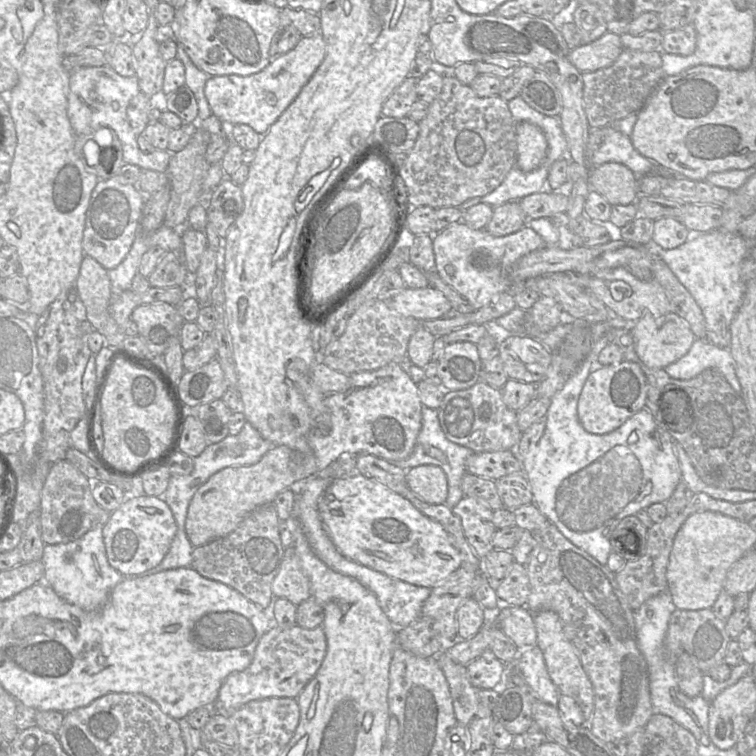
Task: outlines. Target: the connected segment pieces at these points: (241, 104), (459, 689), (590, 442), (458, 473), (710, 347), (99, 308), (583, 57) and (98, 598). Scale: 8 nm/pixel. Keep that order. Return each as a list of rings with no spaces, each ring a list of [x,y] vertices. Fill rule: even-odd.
[[[320,32],[302,37],[297,45],[285,54],[272,58],[260,72],[248,76],[236,74],[210,76],[204,93],[211,112],[226,126],[246,124],[257,133],[265,135],[286,108],[308,83],[326,55],[326,42]],[[272,92],[277,98],[275,105],[266,102],[266,93]]]
[[[441,652],[437,660],[450,688],[457,722],[467,726],[476,716],[492,716],[499,688],[481,689],[473,686],[469,681],[466,665],[454,662],[445,652]]]
[[[608,321],[592,324],[590,330],[591,351],[563,388],[551,398],[545,416],[544,433],[525,455],[522,469],[531,486],[532,503],[568,540],[605,565],[612,551],[610,536],[619,521],[654,503],[665,503],[682,479],[680,463],[672,443],[673,437],[656,423],[646,408],[606,434],[589,433],[579,422],[577,408],[582,389],[590,373],[598,366],[600,350],[609,344],[608,335],[613,333]]]
[[[423,405],[422,427],[412,453],[405,459],[390,462],[405,471],[423,464],[433,464],[442,468],[448,481],[448,497],[443,503],[451,509],[464,497],[461,483],[464,474],[467,473],[466,460],[472,453],[474,453],[472,449],[450,441],[441,428],[438,411]]]
[[[719,230],[706,232],[674,249],[655,246],[658,255],[690,292],[701,308],[706,322],[706,338],[695,339],[686,355],[664,368],[672,378],[689,380],[706,369],[715,369],[723,375],[731,387],[742,396],[742,388],[736,374],[736,362],[730,352],[731,322],[745,294],[746,284],[741,280],[740,264],[747,257],[747,244],[738,233]]]
[[[85,255],[75,287],[86,308],[86,316],[95,331],[104,328],[109,315],[111,283],[108,271]]]
[[[606,32],[588,44],[570,50],[569,61],[581,72],[593,72],[611,66],[624,47],[620,36]]]
[[[93,528],[82,537],[67,543],[46,544],[41,560],[45,567],[42,582],[48,584],[66,602],[87,611],[102,607],[113,588],[125,578],[108,562],[102,528]]]

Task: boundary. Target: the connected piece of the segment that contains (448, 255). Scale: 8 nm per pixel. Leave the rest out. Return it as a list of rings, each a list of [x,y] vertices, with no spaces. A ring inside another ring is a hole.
[[[463,221],[453,223],[449,225],[447,228],[442,230],[441,232],[437,234],[433,234],[433,249],[434,249],[434,255],[435,255],[435,262],[436,262],[436,272],[439,274],[439,276],[442,278],[442,280],[450,285],[454,290],[456,290],[460,295],[462,295],[465,299],[469,301],[469,303],[473,306],[474,310],[478,310],[486,305],[488,305],[494,297],[497,295],[504,293],[504,292],[511,292],[514,290],[515,286],[523,285],[523,284],[514,284],[510,280],[510,271],[514,264],[521,259],[526,254],[533,252],[535,250],[539,250],[542,248],[547,247],[547,244],[543,240],[543,238],[536,233],[532,228],[527,225],[525,225],[523,228],[521,228],[519,231],[509,234],[507,236],[493,236],[485,229],[475,230],[467,226]]]

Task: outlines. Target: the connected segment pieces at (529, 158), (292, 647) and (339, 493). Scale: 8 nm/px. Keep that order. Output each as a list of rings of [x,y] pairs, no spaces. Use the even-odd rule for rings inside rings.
[[[516,122],[516,166],[523,172],[538,168],[544,160],[548,142],[543,131],[528,122]]]
[[[297,624],[289,627],[272,626],[259,640],[251,664],[230,674],[222,683],[213,711],[230,714],[250,701],[267,698],[297,698],[313,679],[327,651],[322,626],[305,629]]]
[[[360,473],[335,479],[319,499],[318,513],[324,530],[344,557],[407,583],[433,588],[462,564],[459,551],[439,522],[423,514],[404,496]]]

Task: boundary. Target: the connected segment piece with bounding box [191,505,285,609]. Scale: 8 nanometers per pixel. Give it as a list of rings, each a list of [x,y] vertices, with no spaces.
[[[274,505],[260,507],[249,513],[230,534],[195,547],[191,567],[203,577],[235,589],[261,609],[266,609],[273,599],[272,583],[284,557],[279,525]]]

